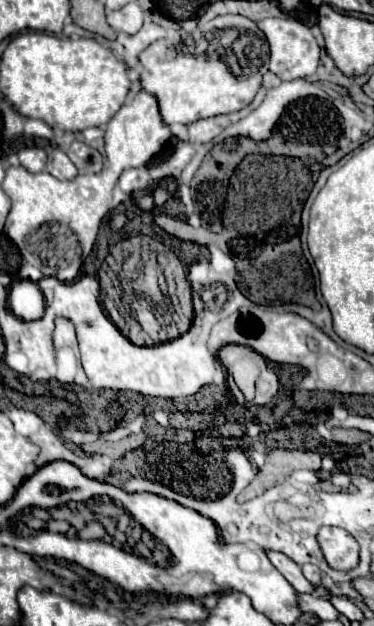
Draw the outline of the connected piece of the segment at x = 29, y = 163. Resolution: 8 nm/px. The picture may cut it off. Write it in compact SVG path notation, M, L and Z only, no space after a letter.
M23 148L19 152L19 160L21 160L21 166L29 172L43 172L47 154L41 148Z

